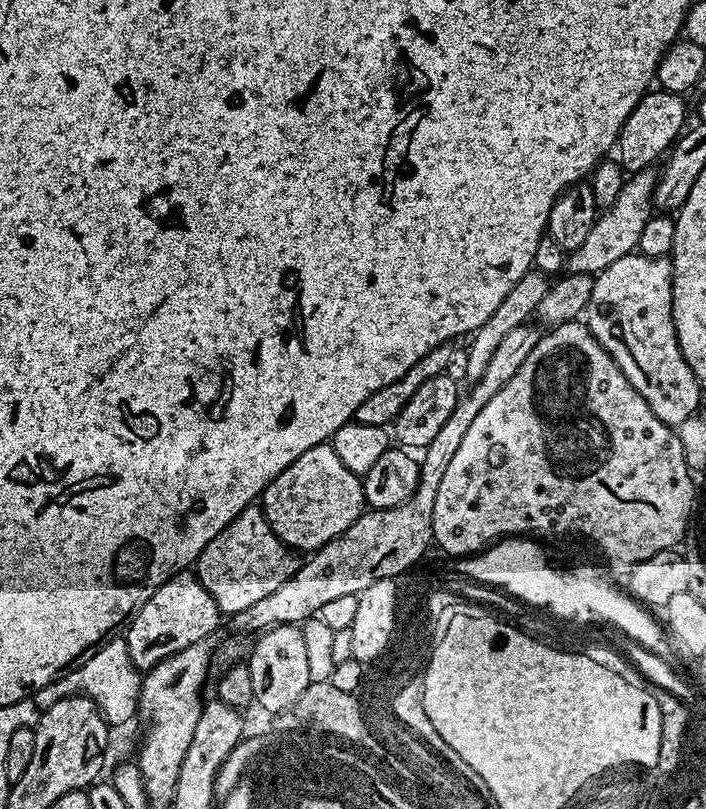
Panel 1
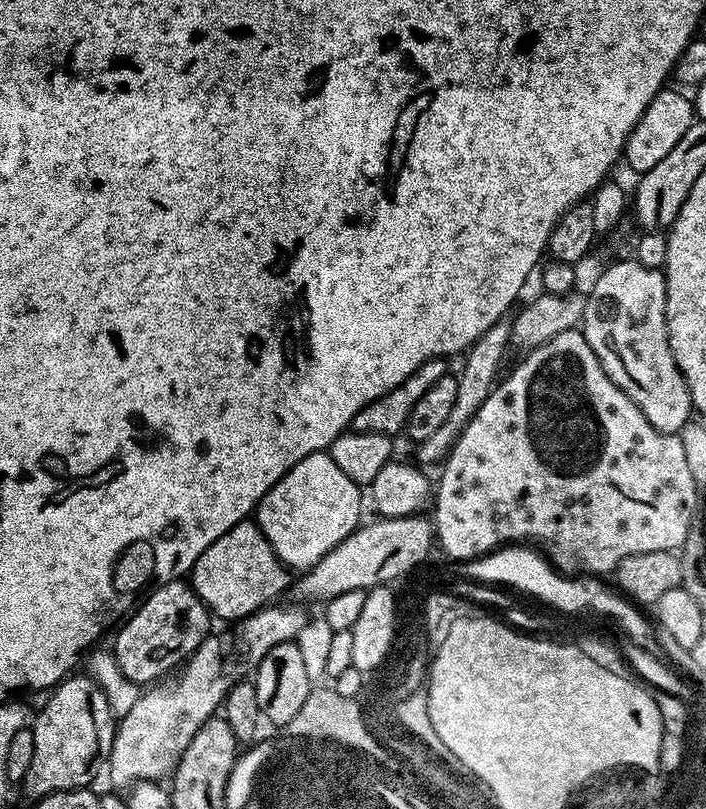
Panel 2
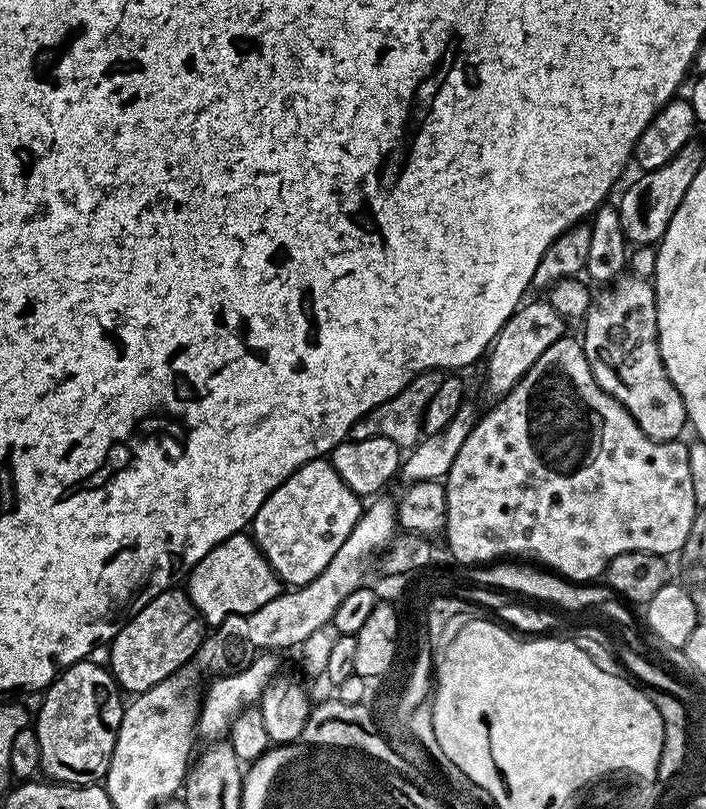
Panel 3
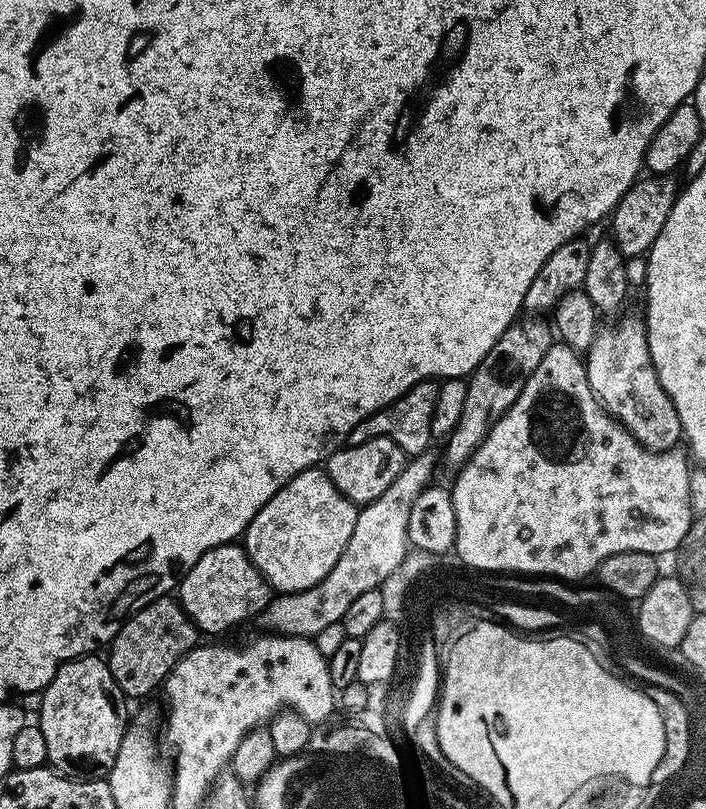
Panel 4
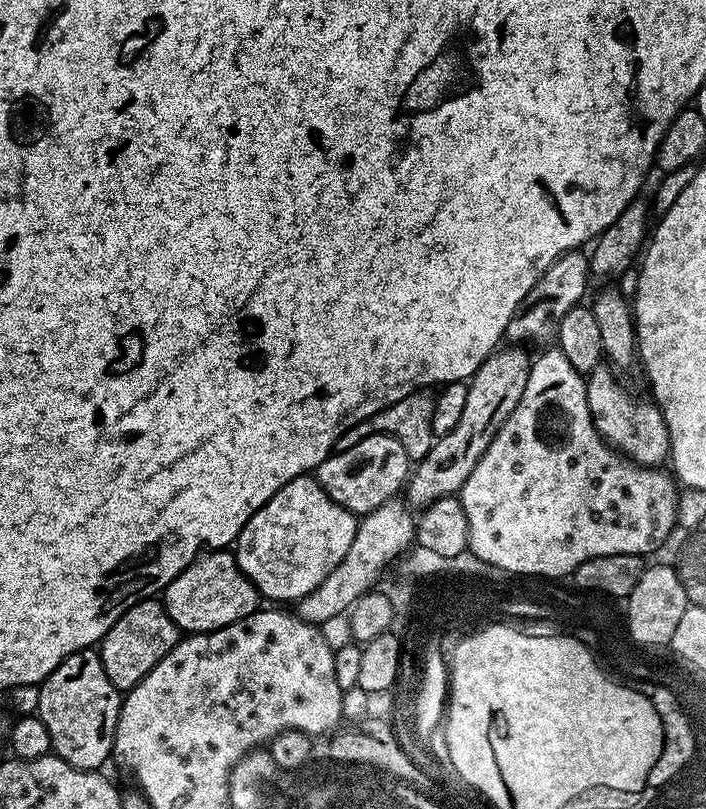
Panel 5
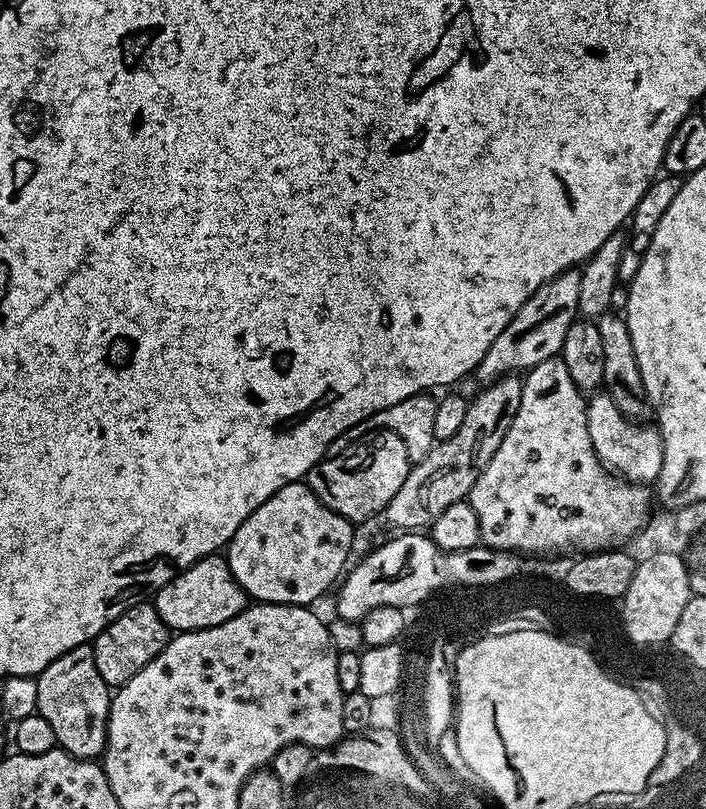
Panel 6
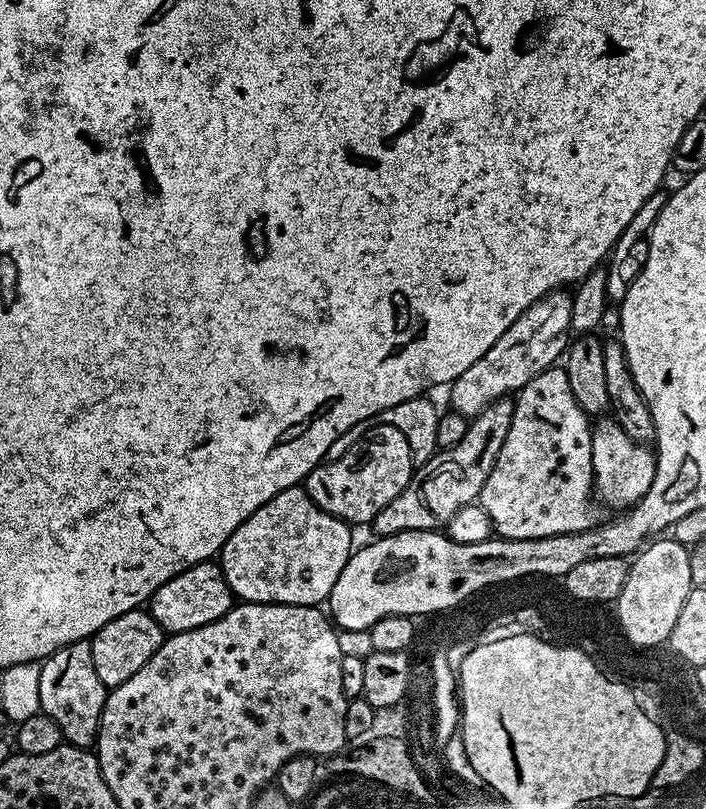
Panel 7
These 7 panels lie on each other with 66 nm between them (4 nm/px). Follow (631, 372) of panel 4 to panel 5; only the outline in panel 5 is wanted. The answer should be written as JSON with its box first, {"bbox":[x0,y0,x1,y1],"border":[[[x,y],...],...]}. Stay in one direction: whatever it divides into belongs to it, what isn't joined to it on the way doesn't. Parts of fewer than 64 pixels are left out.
{"bbox":[586,366,672,465],"border":[[[608,366],[595,368],[587,377],[586,398],[594,426],[603,440],[607,440],[617,452],[627,456],[634,463],[663,465],[669,459],[672,450],[666,418],[651,399],[635,400],[615,378],[617,379],[613,369]]]}

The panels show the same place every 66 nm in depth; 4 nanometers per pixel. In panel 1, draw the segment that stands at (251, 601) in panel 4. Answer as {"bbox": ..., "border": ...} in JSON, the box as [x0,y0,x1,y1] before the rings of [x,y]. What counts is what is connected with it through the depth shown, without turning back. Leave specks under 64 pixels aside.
{"bbox":[194,506,297,614],"border":[[[250,506],[208,543],[196,559],[194,571],[202,586],[210,590],[210,598],[214,598],[221,613],[231,614],[254,606],[254,602],[278,590],[278,586],[296,572],[296,556],[297,553],[274,534],[263,507]]]}

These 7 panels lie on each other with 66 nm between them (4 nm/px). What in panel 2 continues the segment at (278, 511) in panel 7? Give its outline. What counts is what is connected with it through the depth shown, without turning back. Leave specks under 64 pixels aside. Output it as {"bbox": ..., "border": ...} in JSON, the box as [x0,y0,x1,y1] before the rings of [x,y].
{"bbox":[255,451,361,574],"border":[[[327,451],[312,452],[260,499],[255,523],[270,542],[274,554],[289,570],[303,574],[313,568],[334,546],[355,532],[361,523],[361,485],[354,483]]]}

